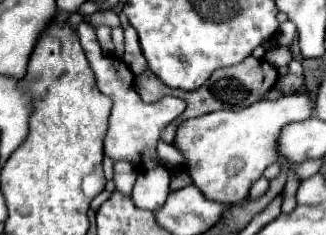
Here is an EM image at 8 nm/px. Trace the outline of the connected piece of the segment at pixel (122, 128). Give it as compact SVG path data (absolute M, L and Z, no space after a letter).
M80 23L78 29L78 39L80 45L86 53L86 59L90 61L90 67L94 69L96 75L96 83L98 89L112 99L112 113L110 113L110 125L108 125L108 133L104 139L104 153L106 157L110 157L114 163L116 161L128 161L132 163L136 169L144 171L144 169L154 169L158 165L164 165L156 153L156 145L160 141L160 133L164 131L164 127L168 123L172 123L184 109L186 103L180 97L162 97L154 103L144 103L140 99L140 95L134 89L134 79L132 79L132 71L128 69L128 65L118 59L118 57L110 57L104 55L100 49L100 43L96 39L96 31L94 27L90 27L88 23Z

